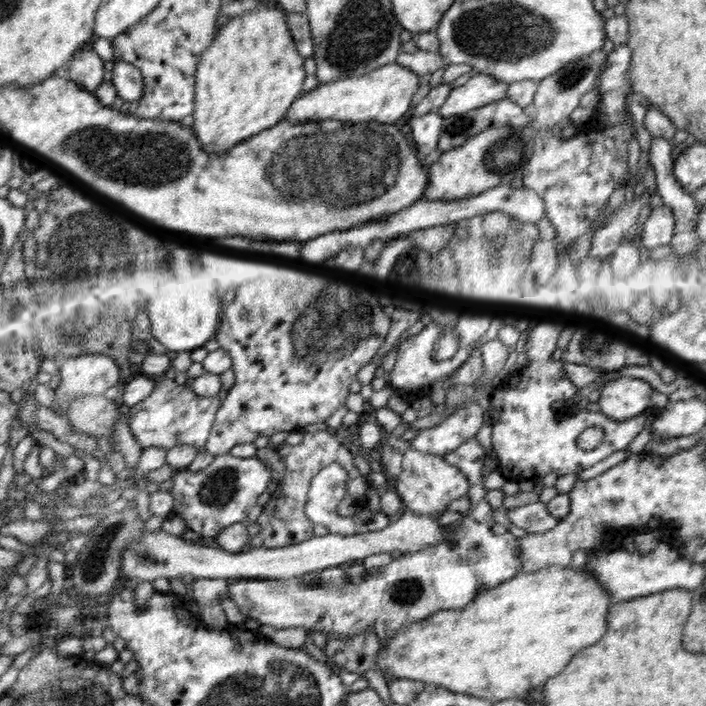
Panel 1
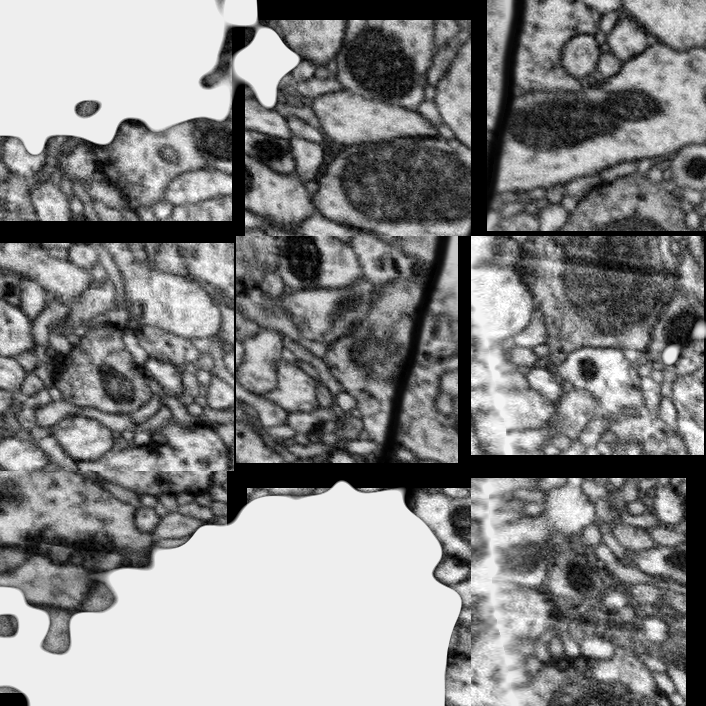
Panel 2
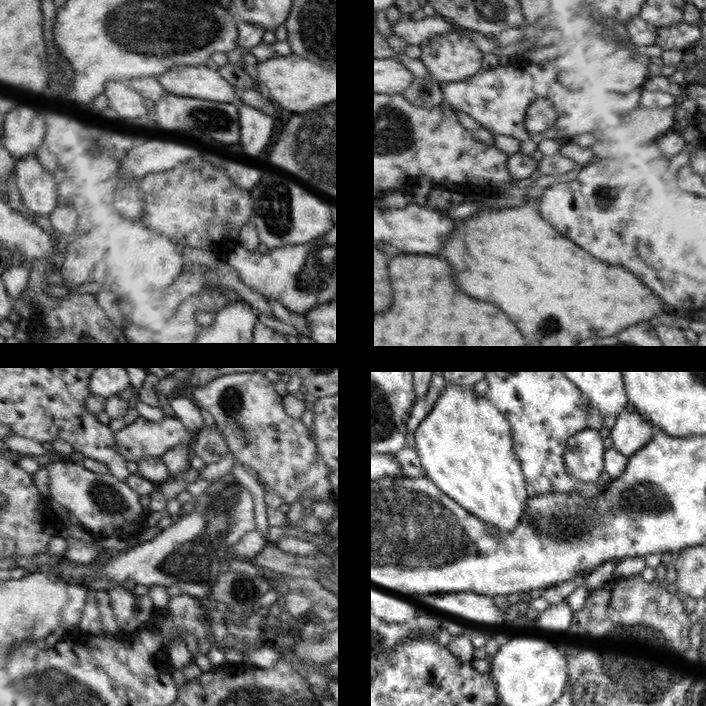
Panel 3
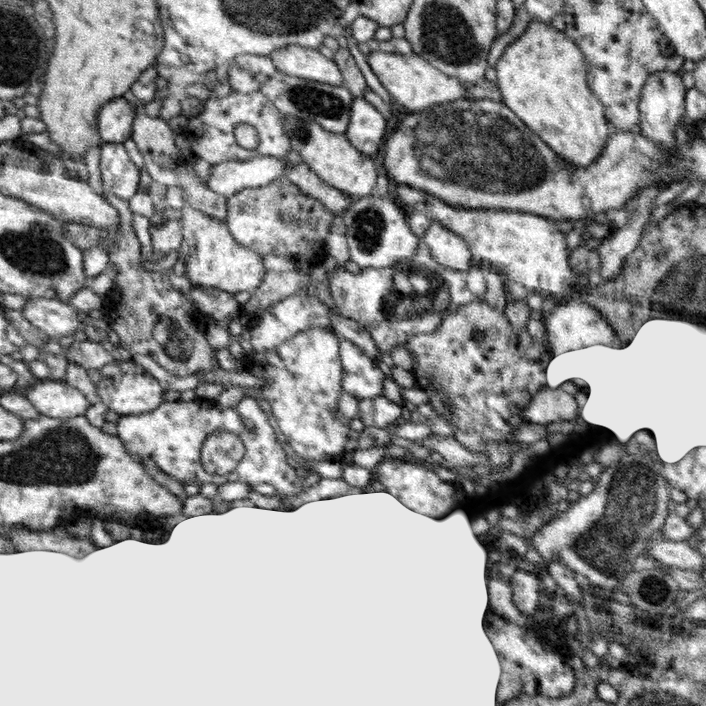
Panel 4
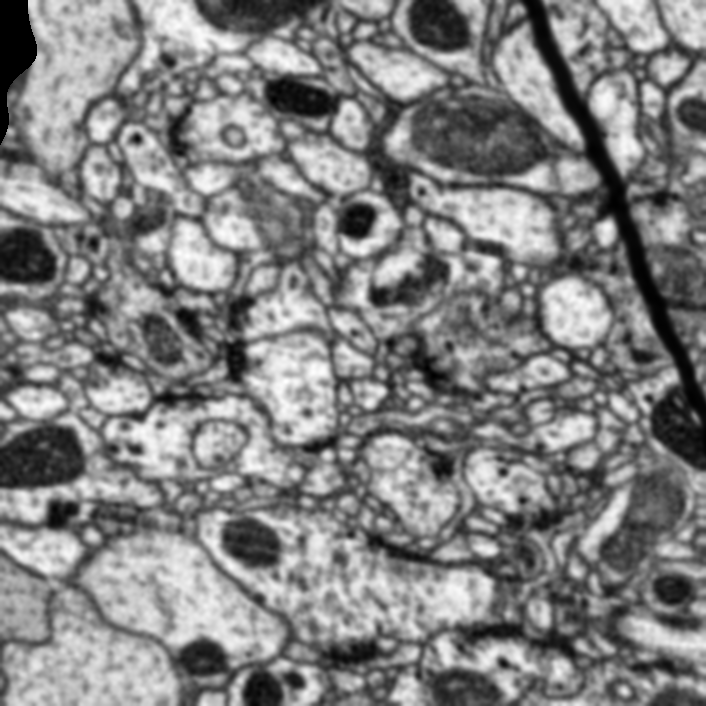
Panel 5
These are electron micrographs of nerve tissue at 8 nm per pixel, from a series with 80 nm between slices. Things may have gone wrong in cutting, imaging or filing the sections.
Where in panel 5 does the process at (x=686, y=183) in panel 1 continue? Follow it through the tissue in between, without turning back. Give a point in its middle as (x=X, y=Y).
(x=103, y=123)

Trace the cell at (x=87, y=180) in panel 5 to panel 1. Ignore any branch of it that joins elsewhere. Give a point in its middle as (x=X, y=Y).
(x=659, y=231)

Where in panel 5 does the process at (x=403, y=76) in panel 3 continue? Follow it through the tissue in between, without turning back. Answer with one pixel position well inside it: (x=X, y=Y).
(x=34, y=402)

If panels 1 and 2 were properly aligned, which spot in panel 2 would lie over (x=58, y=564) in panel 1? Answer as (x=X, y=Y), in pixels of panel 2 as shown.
(x=609, y=567)

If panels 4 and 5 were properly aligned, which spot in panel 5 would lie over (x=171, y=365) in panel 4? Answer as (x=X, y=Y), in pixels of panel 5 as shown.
(x=161, y=365)

